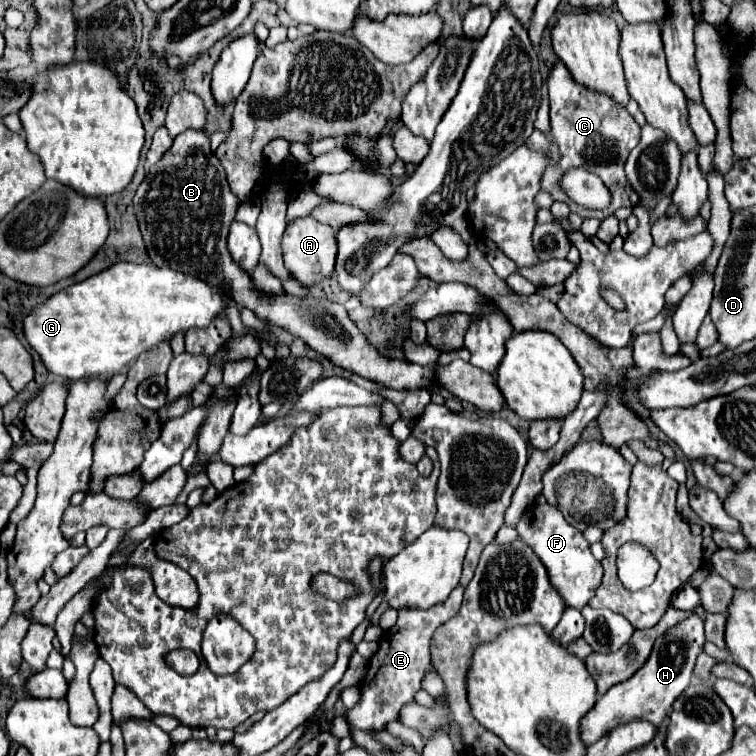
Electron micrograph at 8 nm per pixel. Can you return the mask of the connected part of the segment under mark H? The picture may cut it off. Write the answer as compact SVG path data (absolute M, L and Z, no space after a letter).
M697 614L687 616L685 620L671 626L665 634L661 634L653 644L645 666L641 666L629 680L613 686L605 696L597 700L593 710L585 716L585 720L581 722L581 738L585 740L585 744L593 744L597 738L605 736L605 732L613 730L613 726L619 726L631 718L645 718L651 724L667 722L673 702L691 684L693 666L697 656L703 652L703 644L703 618Z

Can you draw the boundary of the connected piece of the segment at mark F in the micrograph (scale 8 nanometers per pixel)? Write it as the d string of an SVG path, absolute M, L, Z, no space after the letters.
M539 496L537 502L525 512L521 522L517 524L517 532L519 532L519 540L529 544L533 552L539 556L539 560L547 568L551 584L557 588L565 604L569 608L583 610L589 604L589 600L595 596L595 590L599 588L603 578L603 566L591 554L589 542L583 538L583 534L577 528L569 526L561 516L561 512L557 512L557 508L545 504L543 496Z

